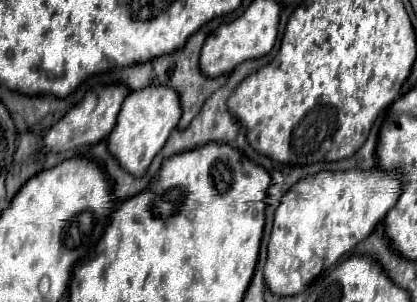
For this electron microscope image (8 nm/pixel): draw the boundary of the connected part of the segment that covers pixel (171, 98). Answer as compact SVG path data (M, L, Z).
M152 85L142 91L132 91L118 113L118 123L114 131L108 137L110 153L120 161L122 169L140 177L142 173L146 173L154 155L164 147L168 135L178 125L180 115L182 115L180 99L172 87Z

